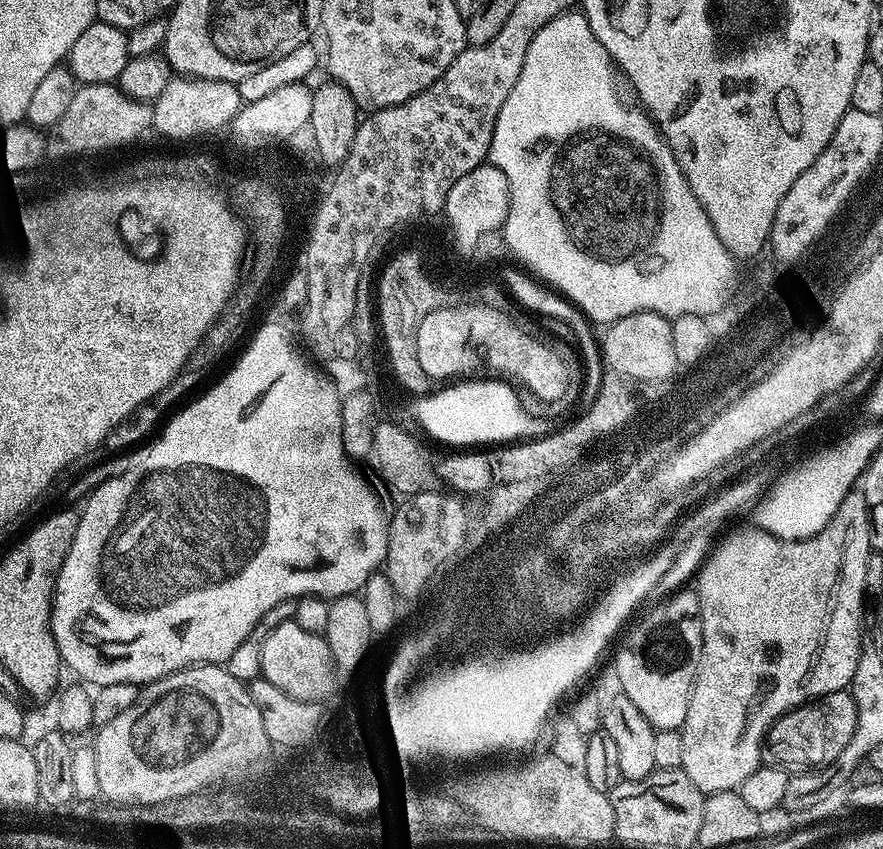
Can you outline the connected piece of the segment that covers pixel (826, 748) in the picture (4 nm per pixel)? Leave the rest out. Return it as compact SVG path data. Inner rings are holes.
M851 691L831 692L813 699L775 720L764 738L763 763L791 766L796 770L819 770L834 763L838 754L850 746L857 722L858 710Z

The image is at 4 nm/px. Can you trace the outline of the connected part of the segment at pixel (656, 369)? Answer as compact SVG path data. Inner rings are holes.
M635 312L629 316L615 320L607 325L604 332L604 360L609 369L623 374L637 376L660 376L669 381L676 375L676 359L674 358L674 341L670 339L671 319L660 316L656 312Z

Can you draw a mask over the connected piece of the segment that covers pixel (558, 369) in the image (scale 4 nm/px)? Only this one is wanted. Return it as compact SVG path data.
M464 302L461 308L444 308L438 306L418 326L416 335L416 345L418 346L418 362L422 362L422 370L426 370L429 381L448 382L453 378L464 378L480 364L480 356L493 368L493 373L507 378L509 381L518 378L524 390L533 392L537 401L542 401L545 397L567 397L565 392L566 374L564 364L560 364L557 356L552 356L548 347L540 348L540 336L531 337L524 334L515 322L506 313L499 313L498 310L491 309L490 306L478 303Z

